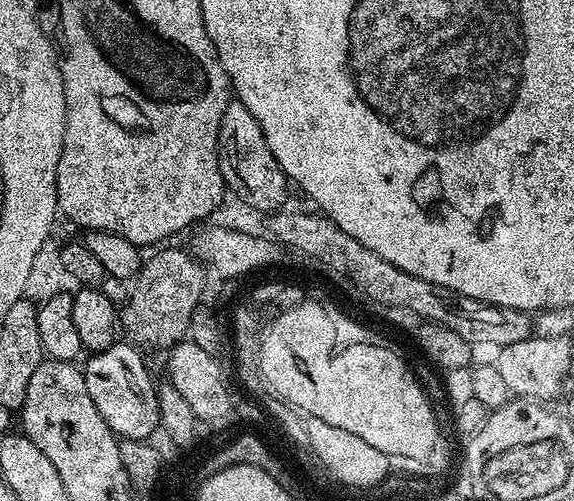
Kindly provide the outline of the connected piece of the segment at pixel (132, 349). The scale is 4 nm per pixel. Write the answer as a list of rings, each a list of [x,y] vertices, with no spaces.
[[[118,340],[110,348],[95,351],[89,357],[92,359],[82,366],[94,408],[102,412],[102,420],[106,420],[112,433],[120,440],[148,440],[159,424],[157,383],[152,382],[148,366],[139,353],[143,354],[131,341]]]

